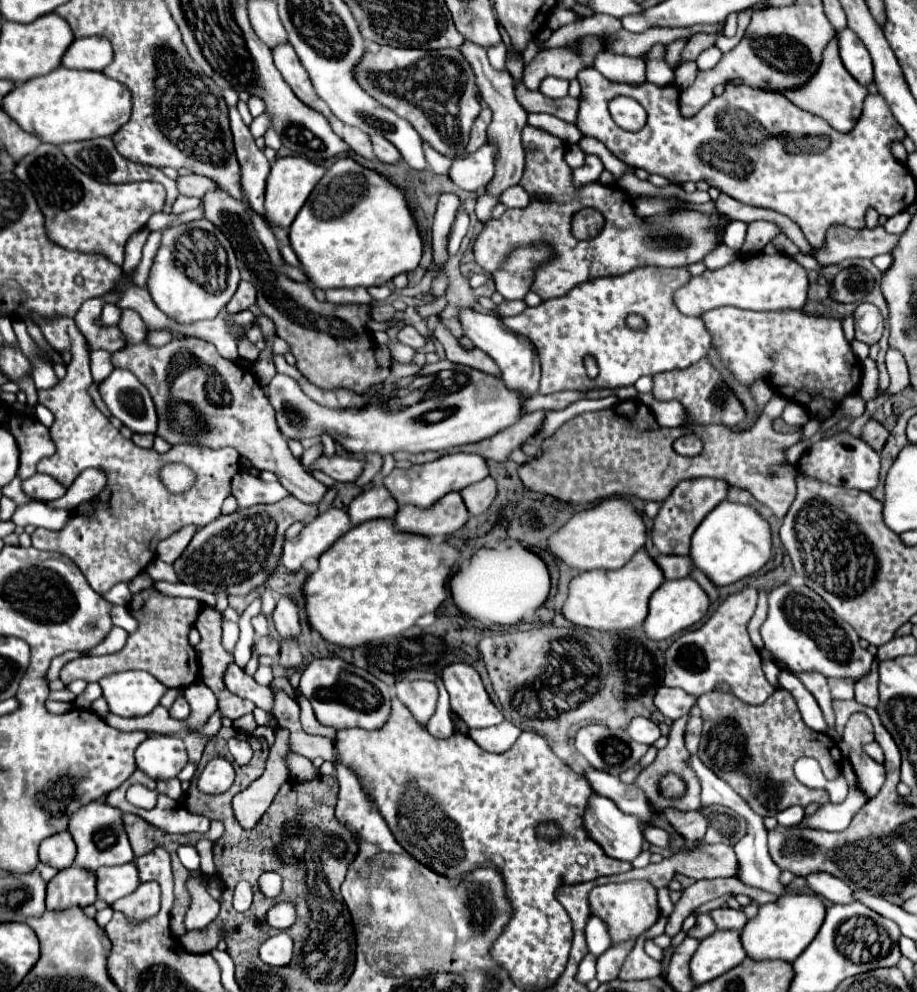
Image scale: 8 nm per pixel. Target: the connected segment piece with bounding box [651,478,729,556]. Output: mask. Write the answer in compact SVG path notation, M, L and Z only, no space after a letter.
M697 478L697 480L685 480L681 484L675 486L675 490L671 492L671 496L665 500L665 504L661 504L661 510L655 518L653 524L653 544L655 550L659 554L689 554L691 548L691 536L695 532L695 528L701 524L701 520L719 504L727 498L727 490L729 490L729 482L719 480L719 478Z

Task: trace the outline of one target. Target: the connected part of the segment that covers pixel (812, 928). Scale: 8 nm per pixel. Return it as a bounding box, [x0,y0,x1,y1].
[741,894,825,962]

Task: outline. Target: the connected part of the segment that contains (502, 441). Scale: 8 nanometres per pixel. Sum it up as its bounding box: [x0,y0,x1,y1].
[459,410,545,462]

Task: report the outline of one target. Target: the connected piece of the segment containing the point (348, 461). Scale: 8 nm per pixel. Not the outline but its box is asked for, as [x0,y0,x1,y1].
[305,456,363,482]

